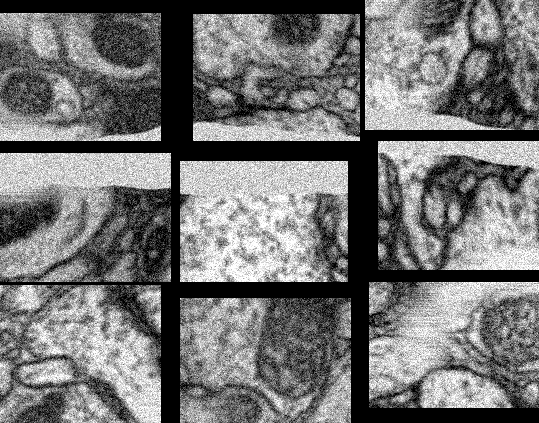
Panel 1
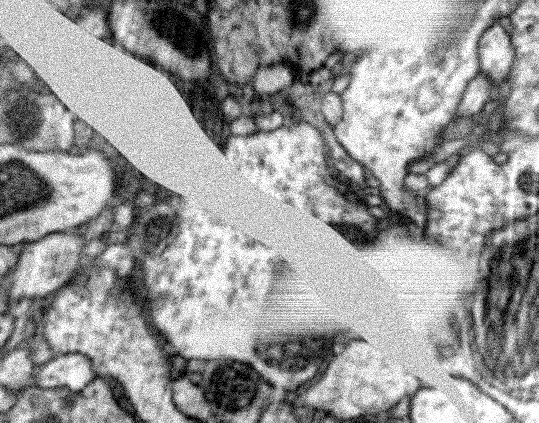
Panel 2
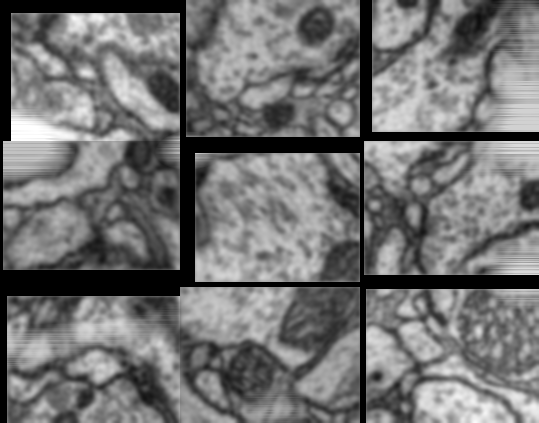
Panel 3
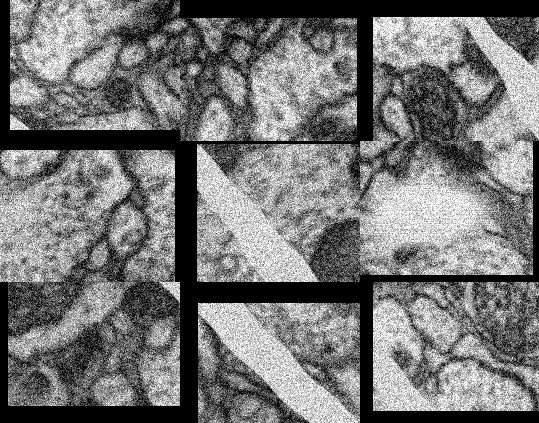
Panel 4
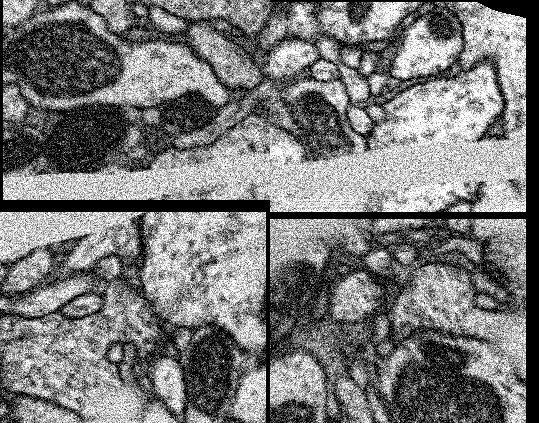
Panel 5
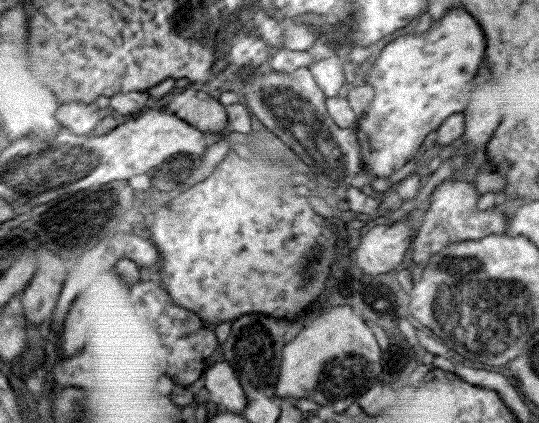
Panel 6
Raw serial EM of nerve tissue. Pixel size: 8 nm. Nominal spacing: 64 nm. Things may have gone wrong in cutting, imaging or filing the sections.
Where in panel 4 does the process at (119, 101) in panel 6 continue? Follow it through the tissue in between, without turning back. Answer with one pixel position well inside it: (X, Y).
(312, 369)

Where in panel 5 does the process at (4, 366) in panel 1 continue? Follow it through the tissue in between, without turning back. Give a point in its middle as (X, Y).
(23, 275)

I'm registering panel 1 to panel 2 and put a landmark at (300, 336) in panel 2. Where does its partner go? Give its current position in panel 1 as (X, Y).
(299, 359)

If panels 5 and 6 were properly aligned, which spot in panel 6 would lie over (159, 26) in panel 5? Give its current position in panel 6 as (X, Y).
(121, 107)

